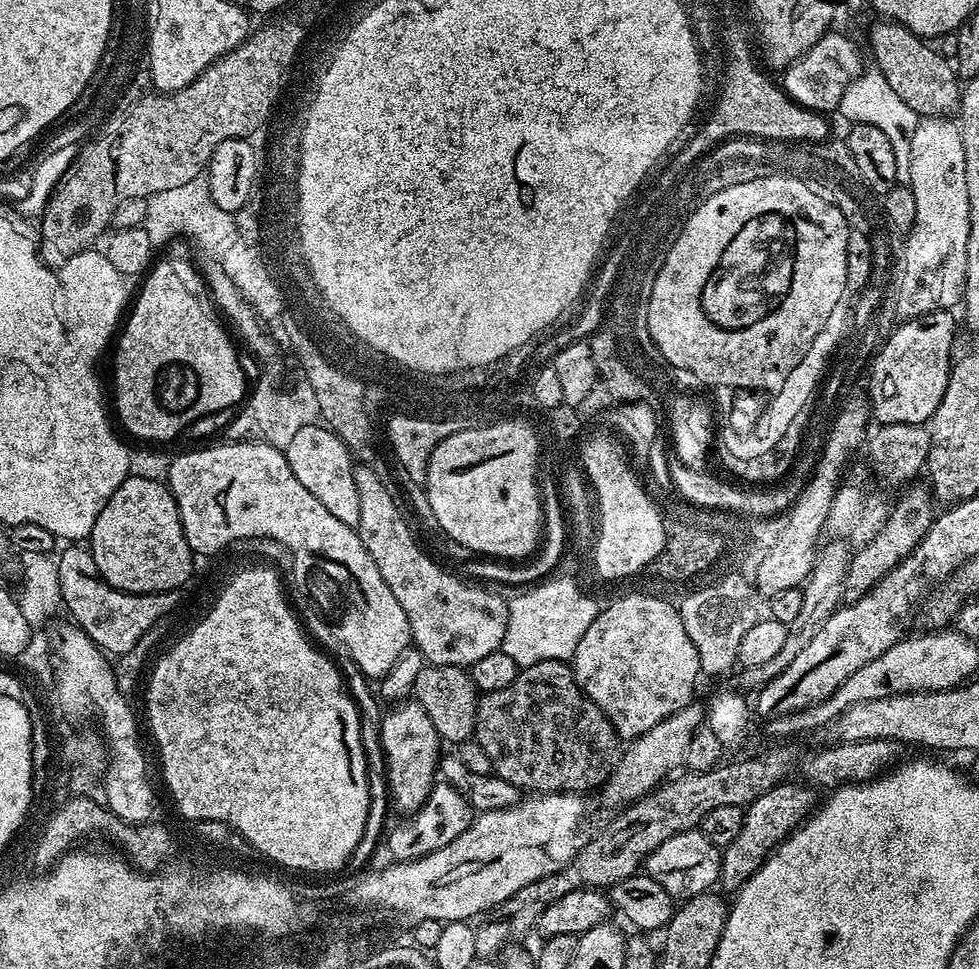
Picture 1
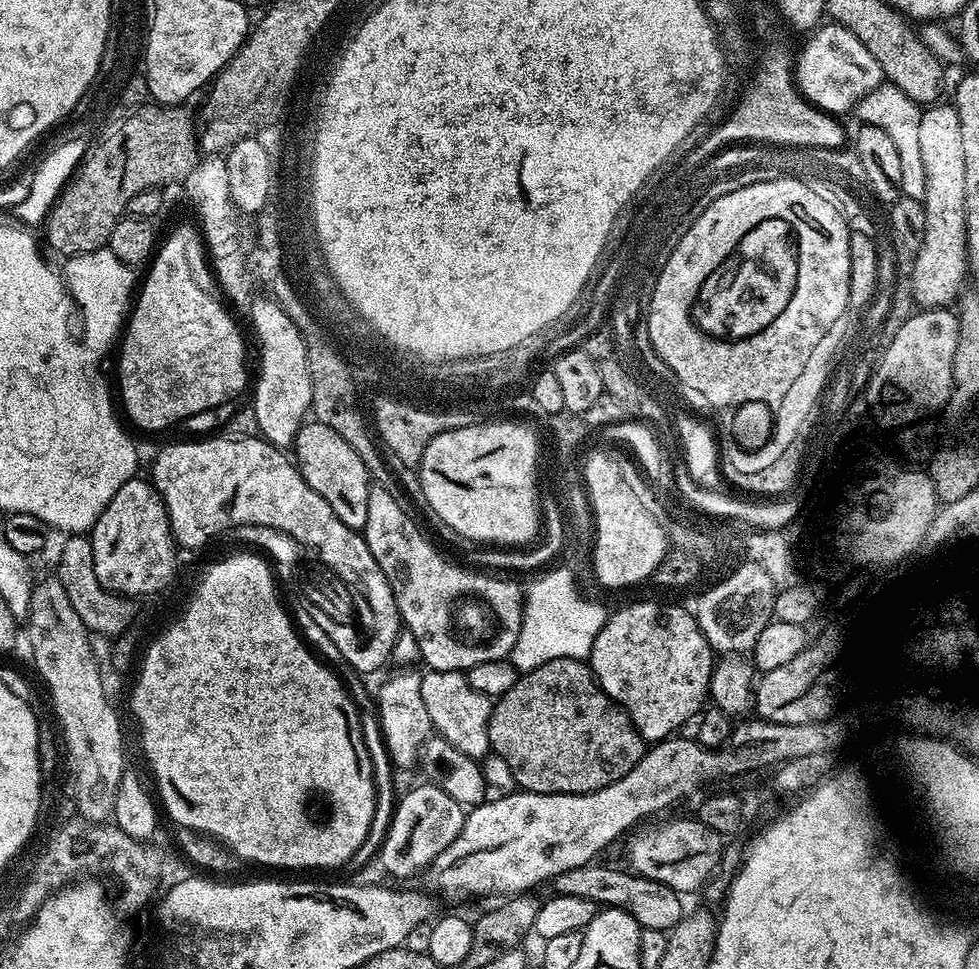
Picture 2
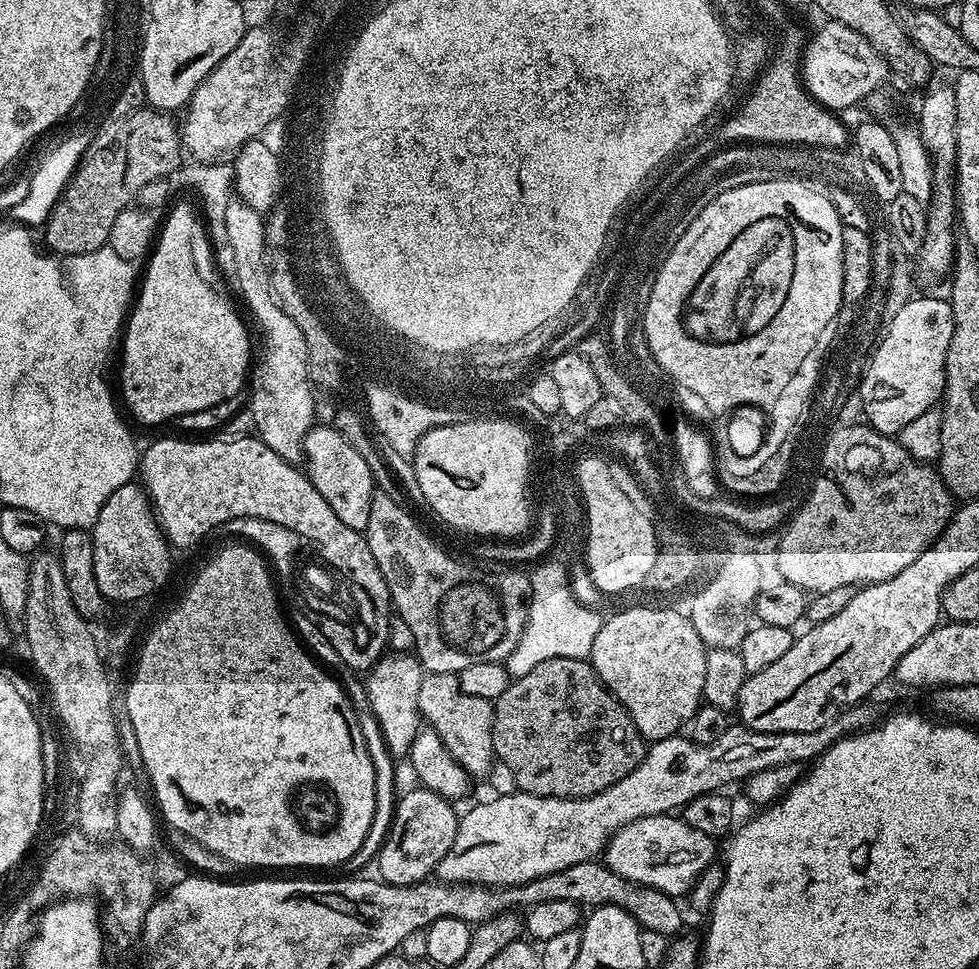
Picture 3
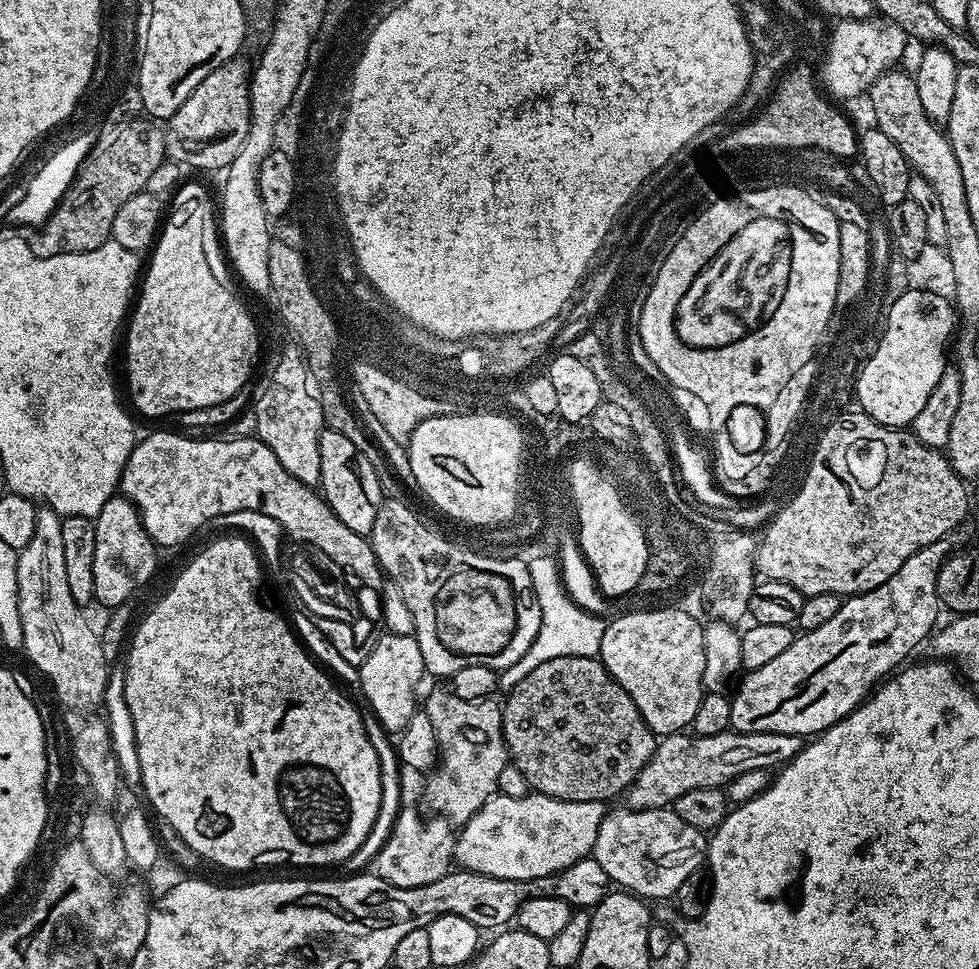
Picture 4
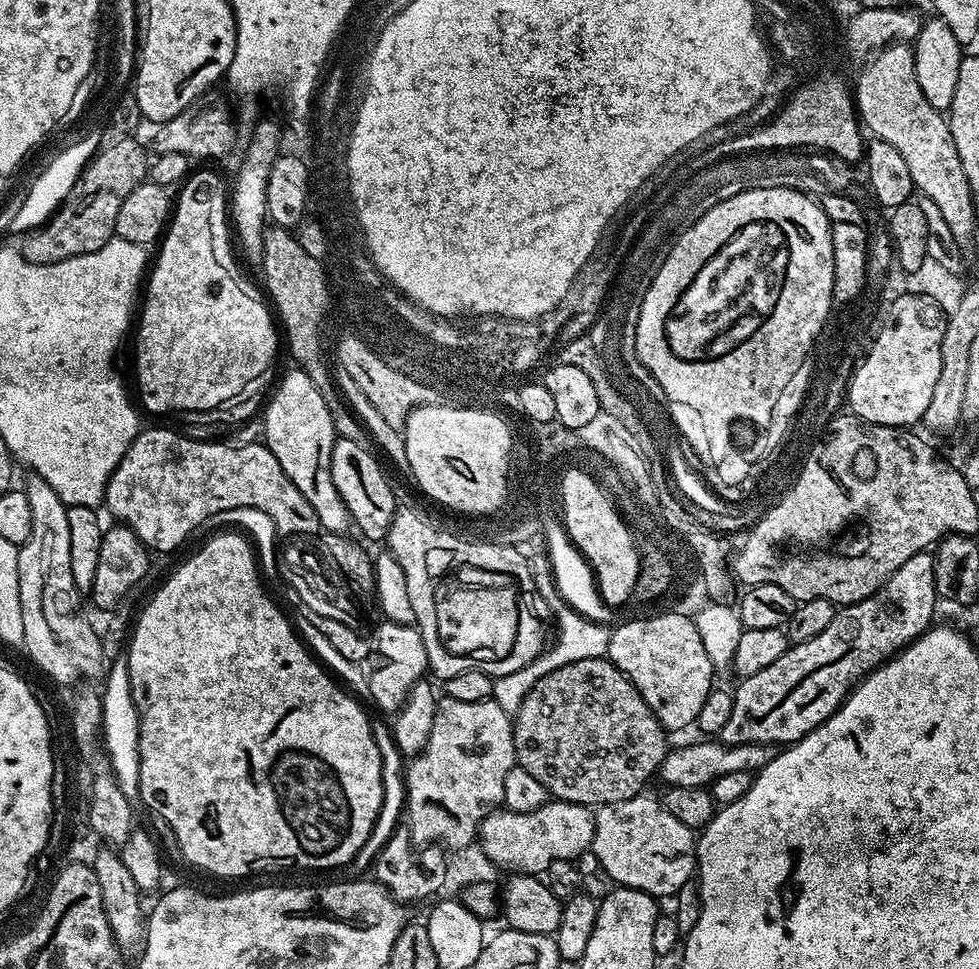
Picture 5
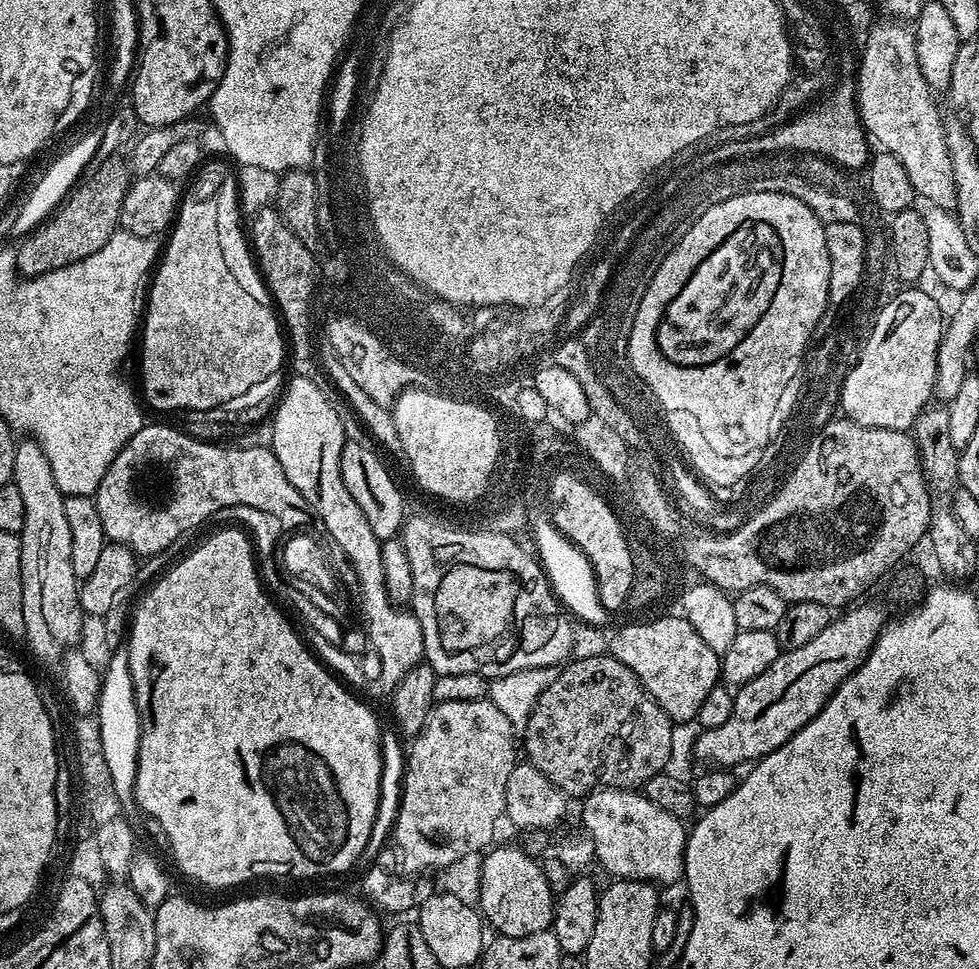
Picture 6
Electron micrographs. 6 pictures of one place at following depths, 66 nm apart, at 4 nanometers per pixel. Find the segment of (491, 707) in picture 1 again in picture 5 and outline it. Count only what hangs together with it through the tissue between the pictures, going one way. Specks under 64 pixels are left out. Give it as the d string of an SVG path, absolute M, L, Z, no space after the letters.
M603 656L575 660L550 674L546 674L546 678L538 681L530 690L530 694L526 694L522 706L514 713L512 721L512 737L514 738L517 765L520 765L522 770L526 770L526 773L530 774L531 777L536 778L545 788L549 797L563 800L565 804L582 804L585 806L613 804L641 795L647 789L644 787L647 786L648 779L659 773L660 764L669 754L670 743L668 744L668 740L664 736L667 736L666 730L660 725L657 716L646 706L642 694L638 694L638 690L630 682L630 678L626 674L622 674L622 670L618 670L618 666L614 666L611 660Z

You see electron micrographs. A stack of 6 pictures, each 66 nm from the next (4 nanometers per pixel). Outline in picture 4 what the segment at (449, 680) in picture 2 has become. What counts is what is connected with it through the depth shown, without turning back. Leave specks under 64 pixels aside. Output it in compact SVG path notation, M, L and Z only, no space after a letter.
M444 690L444 692L432 692L428 696L428 701L423 701L422 711L425 712L430 718L431 724L434 726L434 734L438 738L438 746L440 747L440 754L438 757L439 767L442 769L444 767L444 772L440 772L441 770L436 770L431 773L427 777L428 785L424 788L424 800L429 804L430 807L433 808L435 815L437 817L443 818L448 821L449 824L453 826L463 826L467 824L468 819L473 816L476 812L478 812L491 798L492 795L497 791L497 784L499 782L499 775L502 774L502 770L504 767L510 764L508 758L508 747L504 745L504 718L502 715L502 708L499 703L495 704L495 699L489 698L487 700L463 700L462 698L458 698L452 691Z

